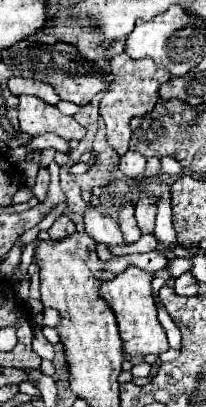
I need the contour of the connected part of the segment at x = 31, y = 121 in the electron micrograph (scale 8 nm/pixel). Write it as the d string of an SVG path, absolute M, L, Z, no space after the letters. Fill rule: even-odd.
M19 96L17 110L19 110L21 132L29 136L53 132L67 142L81 140L85 136L85 128L73 116L61 114L57 106L45 104L35 96Z

